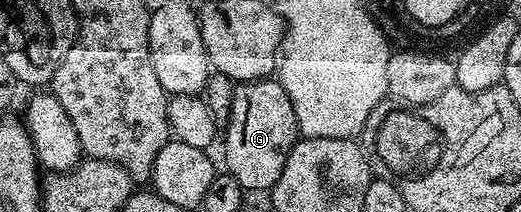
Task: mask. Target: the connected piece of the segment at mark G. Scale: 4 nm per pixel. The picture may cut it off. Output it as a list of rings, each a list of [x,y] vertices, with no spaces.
[[[276,78],[257,79],[254,83],[243,83],[236,88],[229,126],[223,131],[223,143],[225,139],[228,174],[233,175],[246,192],[268,192],[273,188],[298,138],[291,97],[287,97],[283,85]]]

